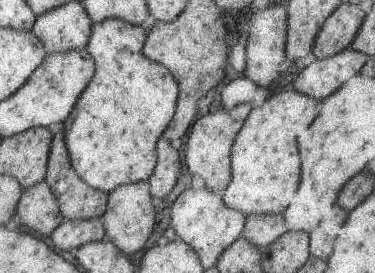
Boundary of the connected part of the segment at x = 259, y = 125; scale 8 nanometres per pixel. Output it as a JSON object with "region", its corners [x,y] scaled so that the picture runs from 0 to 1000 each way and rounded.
{"region":[[[784,330],[749,333],[747,341],[717,355],[717,363],[712,363],[699,385],[691,385],[691,392],[675,392],[669,407],[664,407],[664,421],[659,421],[659,432],[648,443],[648,462],[632,487],[624,524],[616,531],[611,678],[605,678],[600,696],[587,707],[589,733],[600,751],[605,751],[605,758],[611,758],[611,766],[627,766],[627,773],[648,780],[648,791],[685,788],[685,780],[752,788],[755,773],[765,766],[765,751],[779,736],[797,674],[797,487],[811,487],[819,480],[819,458],[829,458],[835,429],[840,429],[840,370],[851,370],[851,363],[832,363],[829,355],[819,355],[819,348],[795,341]]]}

